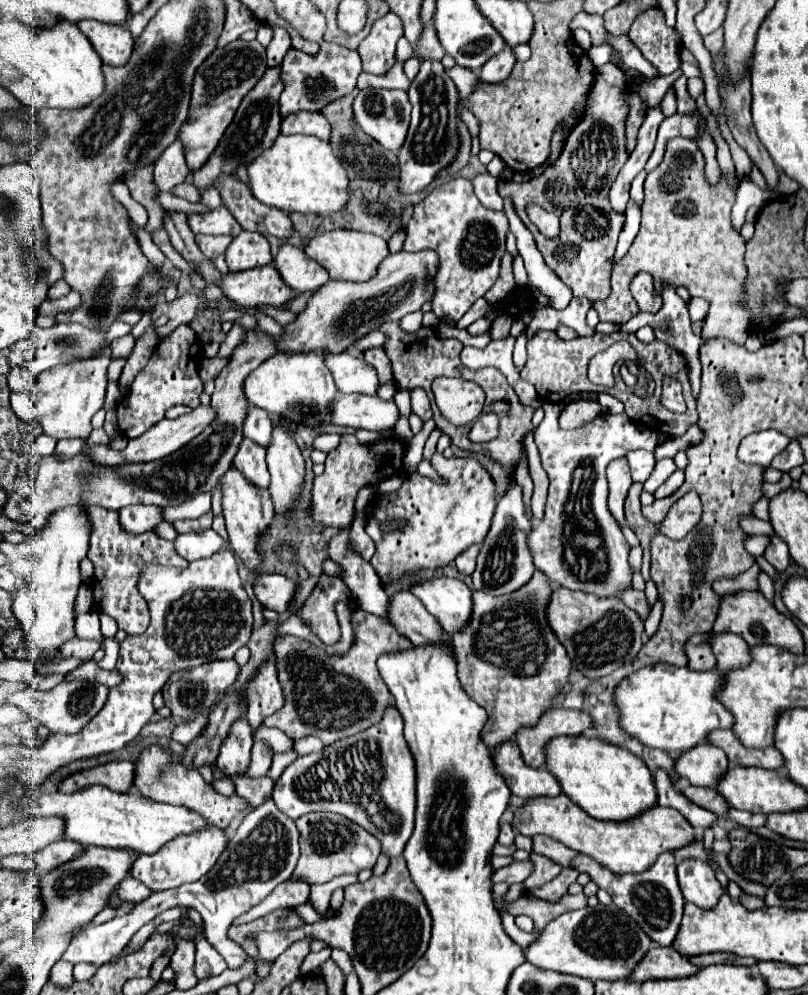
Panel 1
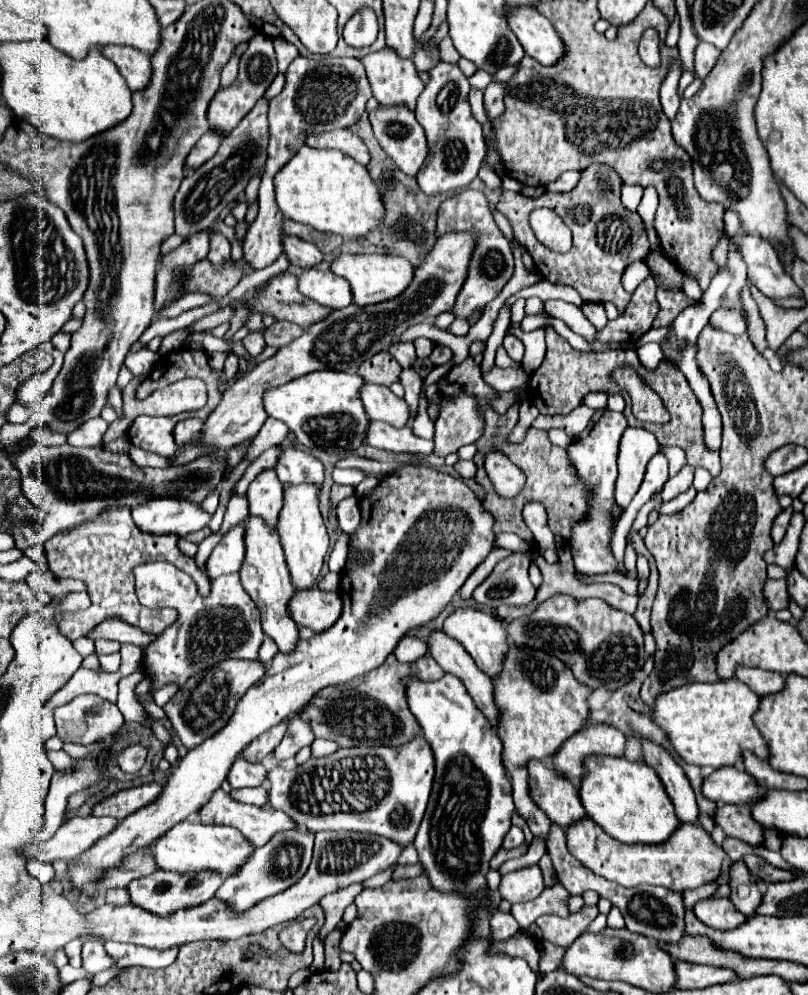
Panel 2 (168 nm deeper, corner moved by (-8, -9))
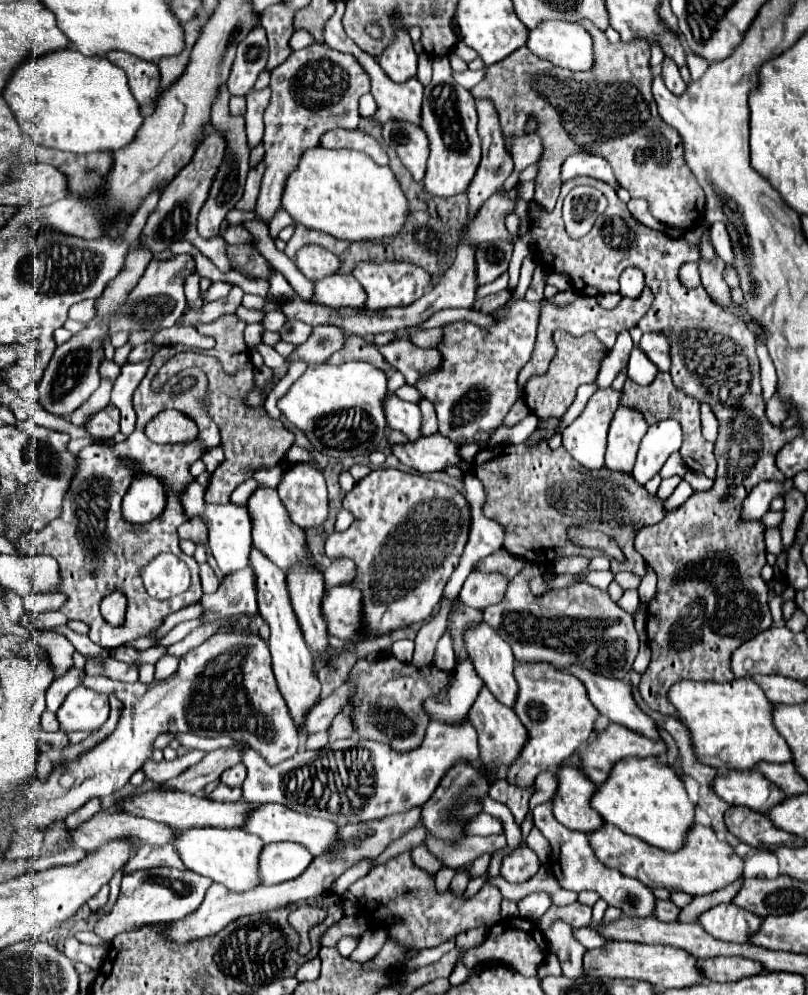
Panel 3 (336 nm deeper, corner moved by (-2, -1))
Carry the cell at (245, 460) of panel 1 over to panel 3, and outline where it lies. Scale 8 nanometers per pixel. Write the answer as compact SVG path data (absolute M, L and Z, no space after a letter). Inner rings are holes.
M258 487L248 501L248 509L252 515L252 523L254 523L254 529L252 529L254 547L258 551L262 551L276 567L280 567L284 573L288 573L294 565L310 565L320 571L320 565L316 563L314 555L310 553L308 545L306 545L304 531L290 521L288 511L282 507L282 501L278 499L278 493L274 489Z

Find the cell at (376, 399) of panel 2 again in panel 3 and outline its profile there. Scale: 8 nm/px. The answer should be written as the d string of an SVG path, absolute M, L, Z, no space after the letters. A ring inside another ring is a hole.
M396 395L386 397L384 405L386 405L384 411L386 411L386 419L388 419L390 429L404 433L410 443L414 443L414 441L418 441L418 437L422 437L422 431L420 431L422 413L420 413L418 405L402 401Z

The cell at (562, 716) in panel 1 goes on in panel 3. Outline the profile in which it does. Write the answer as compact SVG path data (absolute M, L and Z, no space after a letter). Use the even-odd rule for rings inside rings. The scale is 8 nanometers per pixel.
M610 723L604 731L598 731L594 733L594 737L590 739L590 743L586 745L586 751L582 753L582 771L596 783L596 785L602 785L608 777L610 777L610 771L614 767L616 761L624 759L624 757L662 757L668 753L668 747L666 743L660 739L660 741L654 741L654 739L646 739L644 735L636 735L636 731L630 731L628 727L618 727L618 723Z

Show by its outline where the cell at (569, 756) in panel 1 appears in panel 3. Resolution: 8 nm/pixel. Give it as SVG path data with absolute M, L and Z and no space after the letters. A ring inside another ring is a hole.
M626 757L614 765L610 777L598 787L590 805L602 815L606 823L616 825L628 835L640 837L662 851L678 851L686 843L686 833L696 823L694 803L688 799L682 779L674 769L658 757Z

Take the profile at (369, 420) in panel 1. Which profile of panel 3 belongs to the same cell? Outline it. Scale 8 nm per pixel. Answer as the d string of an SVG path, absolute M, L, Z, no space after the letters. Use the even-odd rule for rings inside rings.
M440 433L422 437L416 443L404 443L392 447L392 453L410 469L420 473L434 473L444 471L446 467L458 467L462 457L458 455L460 445L450 443L450 439L442 437Z

